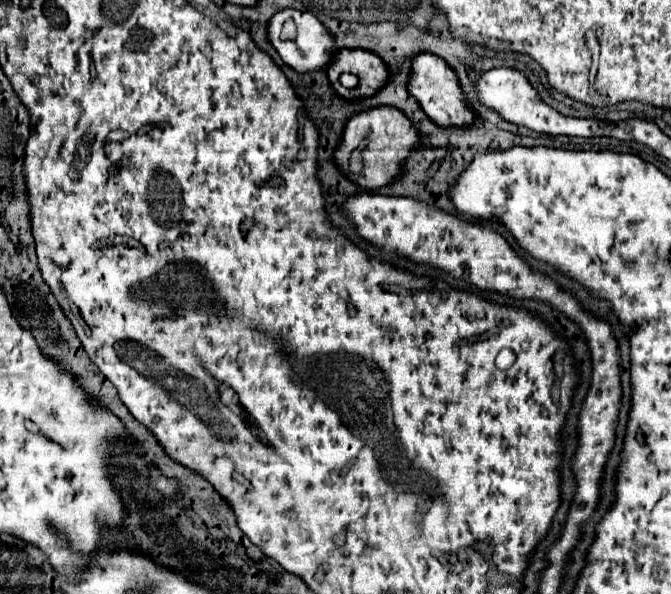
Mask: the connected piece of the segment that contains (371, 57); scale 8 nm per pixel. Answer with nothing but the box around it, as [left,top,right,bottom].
[328,50,390,100]

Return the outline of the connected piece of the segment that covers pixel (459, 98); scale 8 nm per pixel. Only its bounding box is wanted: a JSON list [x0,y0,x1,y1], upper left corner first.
[408,54,476,128]

